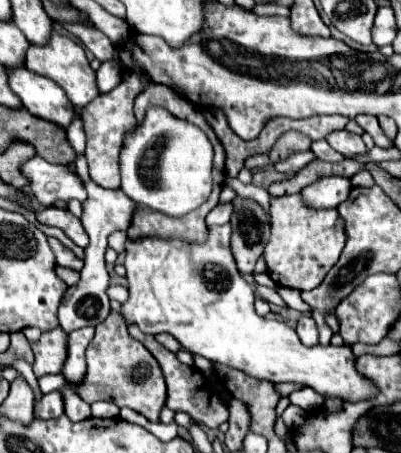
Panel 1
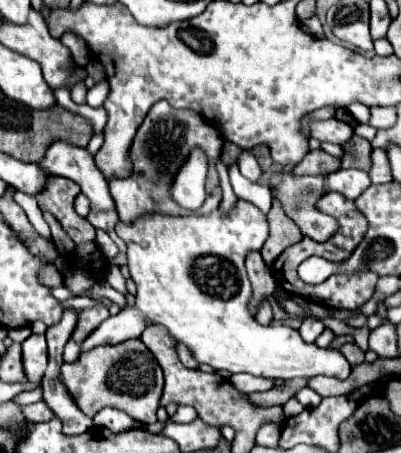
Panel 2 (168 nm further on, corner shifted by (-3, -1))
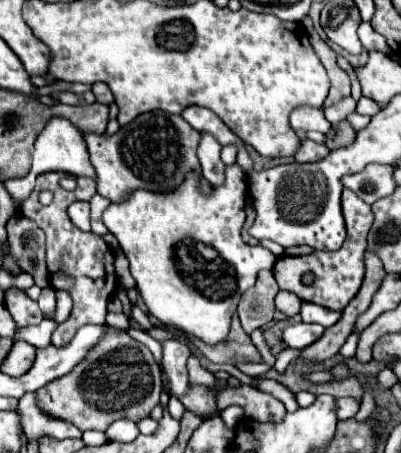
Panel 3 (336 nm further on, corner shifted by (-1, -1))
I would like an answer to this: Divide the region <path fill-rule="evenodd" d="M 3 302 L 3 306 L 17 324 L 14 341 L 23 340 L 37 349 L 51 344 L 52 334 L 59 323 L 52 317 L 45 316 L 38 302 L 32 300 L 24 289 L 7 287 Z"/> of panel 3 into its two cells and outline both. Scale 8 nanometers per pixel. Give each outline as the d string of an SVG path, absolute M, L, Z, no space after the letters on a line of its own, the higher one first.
M7 287L3 302L17 327L40 324L44 320L45 314L39 308L38 302L32 300L24 289Z
M45 316L40 324L25 327L17 327L13 340L23 340L36 346L37 349L46 347L51 344L52 334L56 327L59 326L57 320L52 317Z

